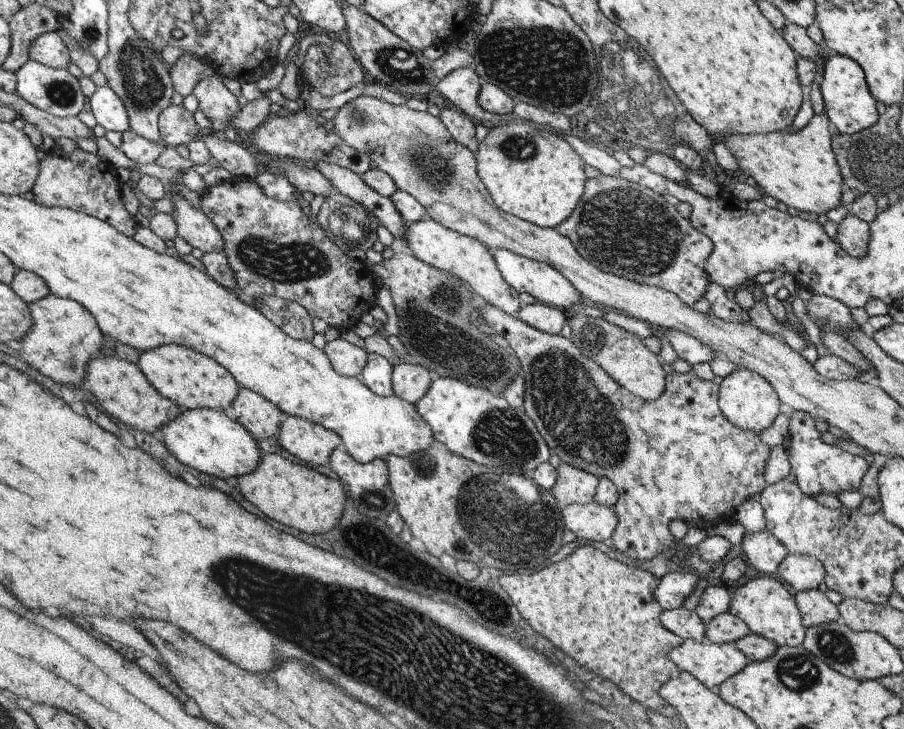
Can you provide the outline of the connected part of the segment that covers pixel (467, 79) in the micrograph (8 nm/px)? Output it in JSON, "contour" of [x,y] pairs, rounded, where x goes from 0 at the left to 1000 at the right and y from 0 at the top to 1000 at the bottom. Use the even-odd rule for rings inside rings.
{"contour":[[[523,91],[504,93],[492,107],[489,107],[481,119],[481,128],[491,133],[500,144],[509,148],[510,154],[518,156],[520,163],[530,165],[537,173],[551,173],[553,159],[545,155],[533,152],[529,145],[529,126],[531,126],[533,111],[529,102],[523,96]]]}

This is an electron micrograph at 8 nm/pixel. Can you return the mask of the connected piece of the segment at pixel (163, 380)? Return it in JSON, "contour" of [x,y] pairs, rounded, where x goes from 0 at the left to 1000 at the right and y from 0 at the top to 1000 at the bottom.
{"contour":[[[186,472],[155,484],[153,501],[164,517],[166,527],[180,545],[191,550],[202,564],[240,560],[246,564],[257,558],[258,549],[265,540],[267,529],[253,506],[241,499],[235,490],[197,472]]]}

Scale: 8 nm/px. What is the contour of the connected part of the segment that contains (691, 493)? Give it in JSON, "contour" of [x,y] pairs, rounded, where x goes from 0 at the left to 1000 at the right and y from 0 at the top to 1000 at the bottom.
{"contour":[[[529,410],[528,418],[528,424],[531,424],[531,432],[535,436],[538,446],[544,450],[551,460],[554,458],[558,461],[565,480],[571,486],[573,494],[575,494],[574,499],[579,514],[579,525],[581,527],[581,547],[577,558],[582,564],[582,568],[591,578],[592,586],[600,595],[611,623],[616,623],[621,628],[622,635],[643,642],[645,646],[655,649],[662,656],[671,653],[680,664],[685,679],[678,695],[685,715],[674,742],[678,753],[686,754],[691,761],[697,763],[698,767],[720,768],[733,754],[747,749],[747,738],[741,733],[741,727],[739,726],[739,719],[743,713],[756,712],[761,717],[773,717],[775,720],[781,716],[788,716],[788,713],[791,713],[792,717],[806,713],[812,709],[816,694],[827,684],[834,684],[835,680],[842,678],[848,668],[850,664],[845,657],[845,641],[854,615],[843,606],[838,594],[817,588],[808,578],[804,578],[804,573],[799,568],[795,558],[795,528],[789,523],[773,520],[767,510],[759,513],[743,510],[744,513],[737,514],[735,538],[725,550],[716,550],[706,542],[699,540],[687,527],[684,527],[655,491],[648,488],[646,483],[642,483],[642,477],[637,477],[637,472],[634,472],[632,465],[624,464],[621,460],[608,460],[595,454],[588,450],[588,447],[580,444],[570,432],[564,433],[564,431],[551,425],[549,420],[537,416],[534,412]]]}

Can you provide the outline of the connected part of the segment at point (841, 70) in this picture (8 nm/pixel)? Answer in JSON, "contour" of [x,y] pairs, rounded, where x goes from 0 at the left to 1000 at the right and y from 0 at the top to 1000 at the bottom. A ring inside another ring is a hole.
{"contour":[[[920,71],[909,97],[910,103],[906,107],[906,117],[913,143],[913,156],[923,181],[942,185],[971,167],[973,159],[970,151],[971,140],[962,128],[954,93],[945,82]]]}

